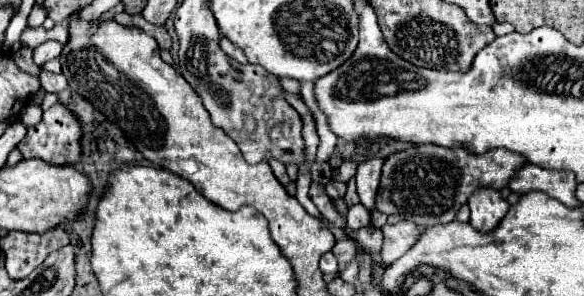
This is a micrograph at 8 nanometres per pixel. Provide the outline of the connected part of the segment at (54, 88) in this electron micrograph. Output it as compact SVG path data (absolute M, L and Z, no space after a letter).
M41 72L39 82L41 82L41 88L45 88L47 92L61 92L67 88L67 78L63 78L63 74Z

